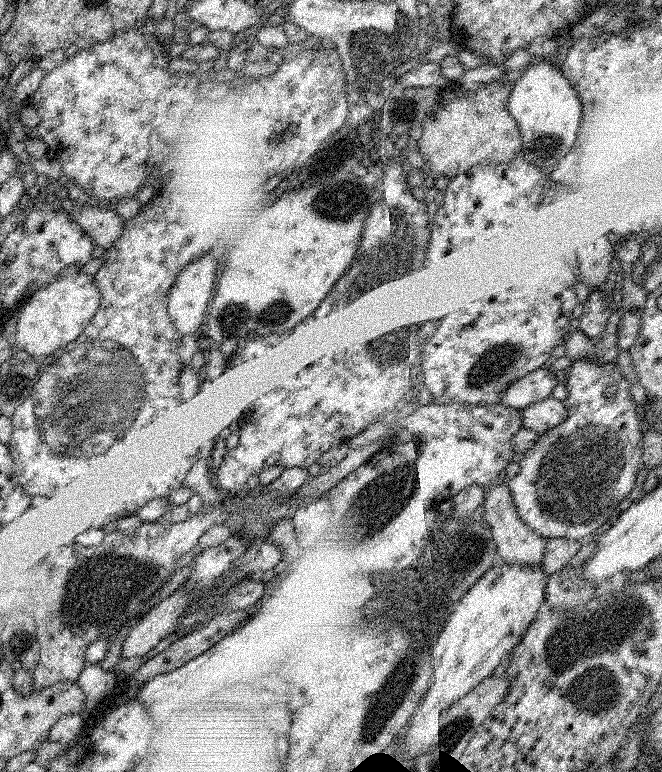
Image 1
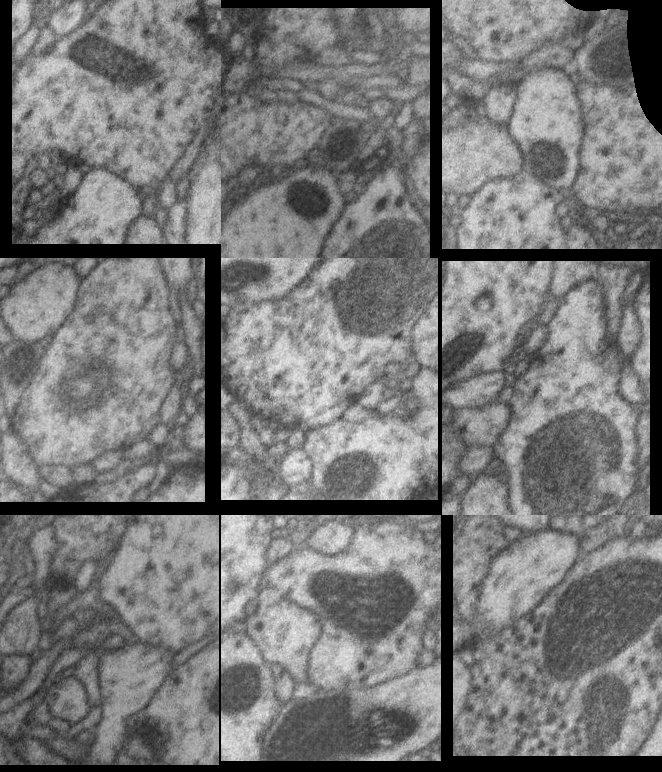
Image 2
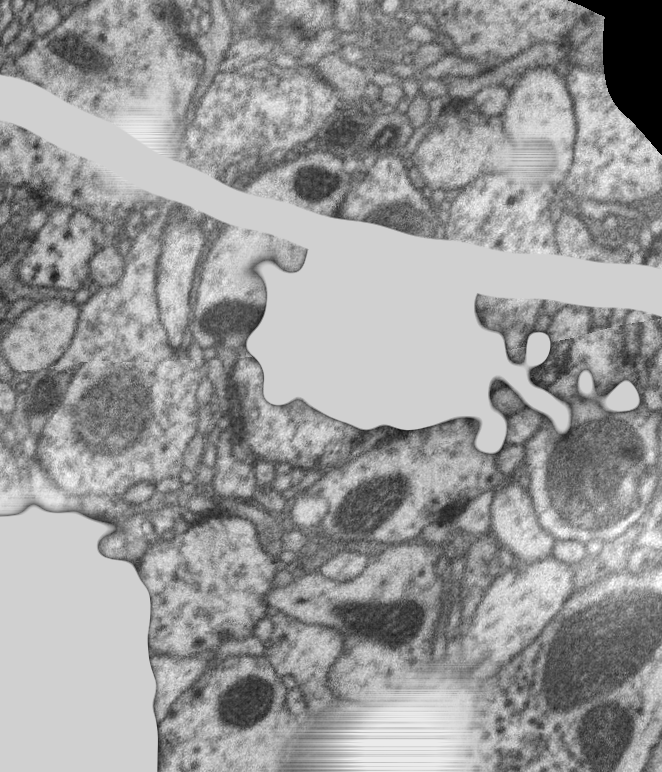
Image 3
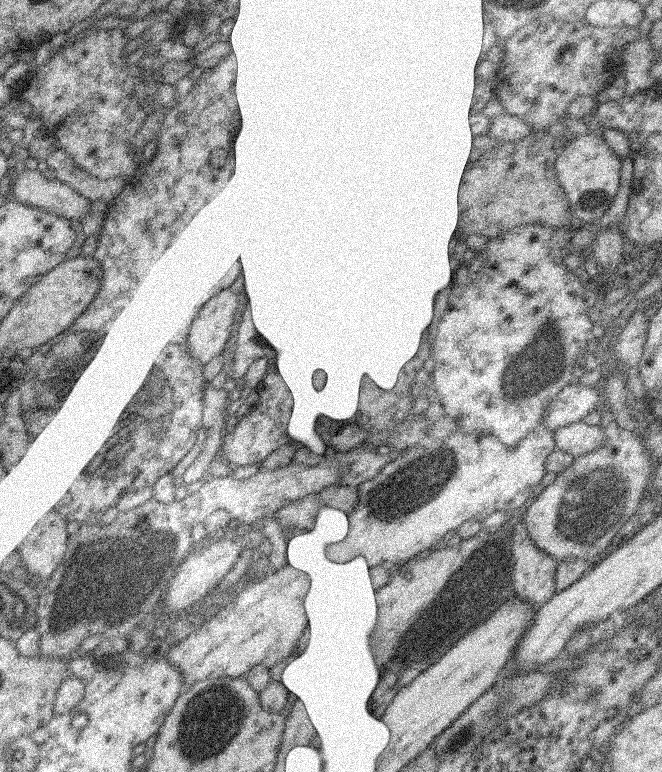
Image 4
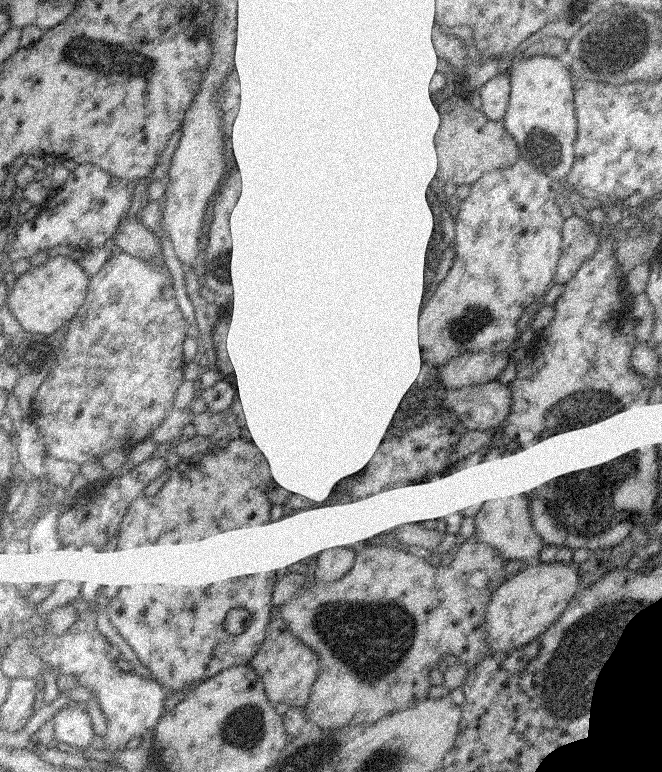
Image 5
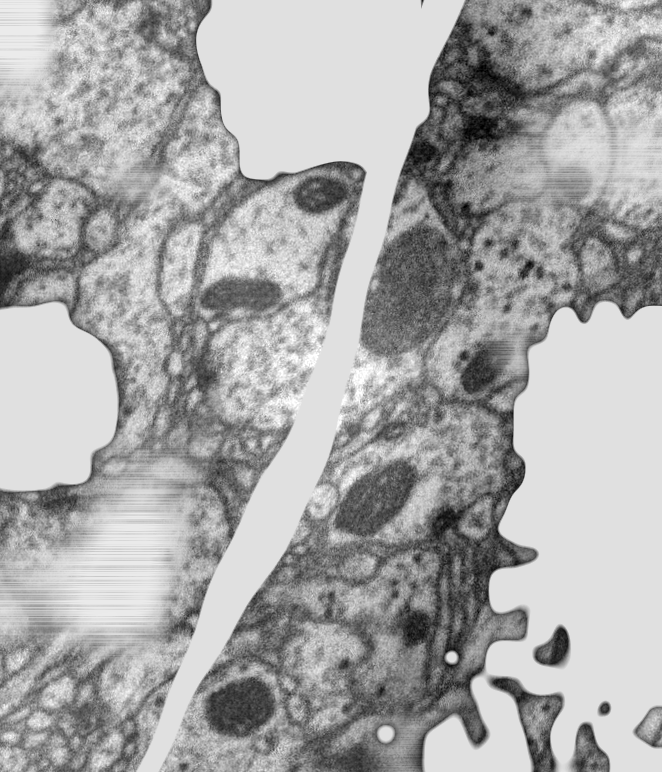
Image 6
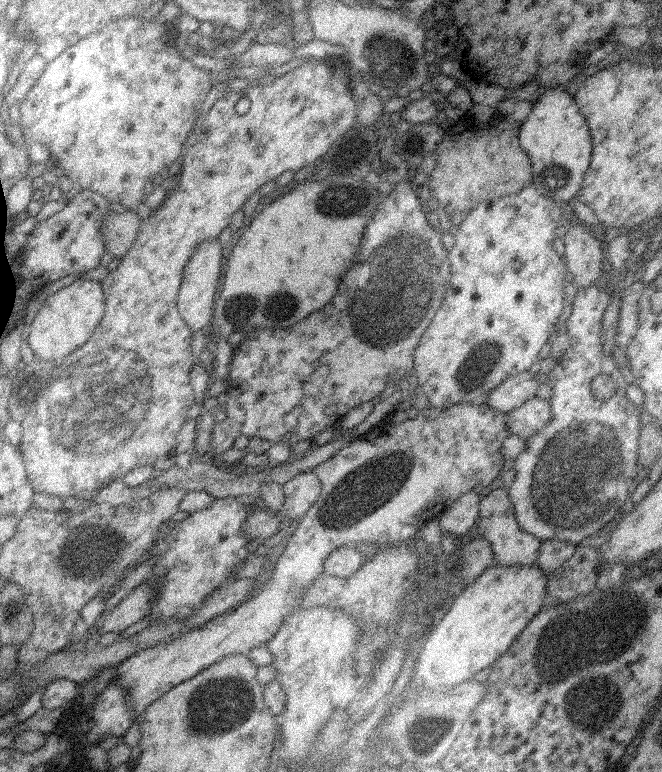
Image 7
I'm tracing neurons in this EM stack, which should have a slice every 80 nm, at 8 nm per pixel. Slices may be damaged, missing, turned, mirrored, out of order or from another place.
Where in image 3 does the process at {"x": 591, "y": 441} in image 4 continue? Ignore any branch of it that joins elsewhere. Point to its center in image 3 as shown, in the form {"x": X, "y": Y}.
{"x": 515, "y": 430}

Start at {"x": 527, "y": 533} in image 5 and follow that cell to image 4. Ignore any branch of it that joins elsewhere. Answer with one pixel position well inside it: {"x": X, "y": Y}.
{"x": 534, "y": 573}

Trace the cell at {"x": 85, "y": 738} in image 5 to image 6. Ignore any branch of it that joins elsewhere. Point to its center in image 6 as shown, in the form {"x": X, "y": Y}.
{"x": 58, "y": 695}

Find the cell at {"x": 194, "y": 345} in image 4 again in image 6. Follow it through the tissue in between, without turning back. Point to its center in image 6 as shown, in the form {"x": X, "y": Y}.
{"x": 177, "y": 279}

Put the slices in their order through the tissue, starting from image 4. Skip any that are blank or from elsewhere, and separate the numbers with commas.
4, 1, 7, 6, 3, 2, 5

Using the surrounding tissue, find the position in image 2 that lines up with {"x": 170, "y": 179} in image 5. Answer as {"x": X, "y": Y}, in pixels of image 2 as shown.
{"x": 185, "y": 187}

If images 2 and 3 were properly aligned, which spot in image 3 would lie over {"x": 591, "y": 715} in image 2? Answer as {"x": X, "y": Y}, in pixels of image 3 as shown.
{"x": 590, "y": 748}

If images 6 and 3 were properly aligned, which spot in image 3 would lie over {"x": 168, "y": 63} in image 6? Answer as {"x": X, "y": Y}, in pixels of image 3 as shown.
{"x": 181, "y": 57}

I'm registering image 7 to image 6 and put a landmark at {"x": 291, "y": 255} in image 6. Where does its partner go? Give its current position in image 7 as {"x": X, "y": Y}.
{"x": 305, "y": 261}

